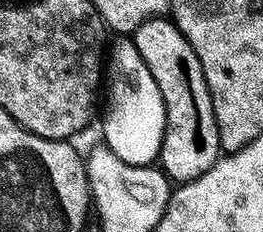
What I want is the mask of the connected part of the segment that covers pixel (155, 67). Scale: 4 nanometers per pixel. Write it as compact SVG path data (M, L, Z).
M178 42L174 52L168 52L164 46L138 46L138 54L142 62L146 62L150 74L154 74L154 82L158 82L158 90L162 90L166 106L166 134L159 159L162 171L177 185L194 182L209 172L222 156L218 118L214 118L214 102L210 98L210 86L206 86L206 74L202 74L202 62L198 62L198 54L194 54L194 46L190 46L190 42Z

